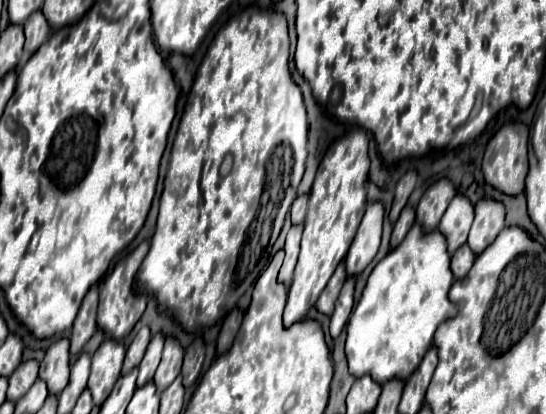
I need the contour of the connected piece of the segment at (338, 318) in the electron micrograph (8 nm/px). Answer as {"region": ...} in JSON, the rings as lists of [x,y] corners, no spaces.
{"region":[[[348,278],[342,292],[340,292],[340,298],[336,302],[336,310],[332,314],[332,322],[330,322],[330,336],[332,338],[338,338],[342,328],[346,326],[348,318],[350,318],[350,312],[352,312],[352,306],[354,306],[354,280]]]}

